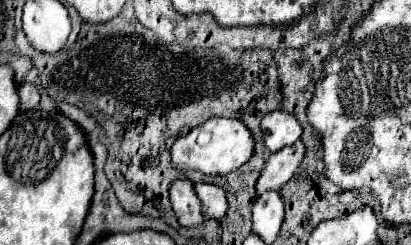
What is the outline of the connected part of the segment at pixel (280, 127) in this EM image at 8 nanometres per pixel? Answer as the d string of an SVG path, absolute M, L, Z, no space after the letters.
M287 111L267 113L261 121L261 129L265 133L265 145L271 153L291 147L301 137L301 125L297 123L295 115Z

